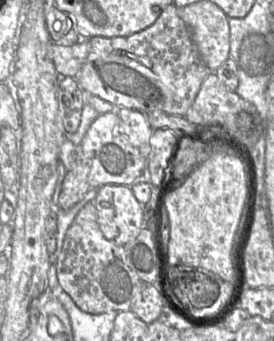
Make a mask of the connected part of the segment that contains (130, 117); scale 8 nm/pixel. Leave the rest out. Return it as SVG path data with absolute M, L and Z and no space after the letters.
M117 108L117 115L123 123L124 134L139 153L148 158L150 138L153 132L145 114L129 108Z

